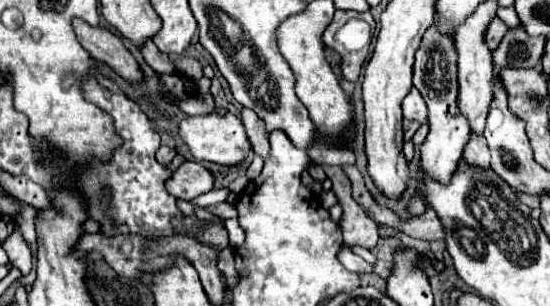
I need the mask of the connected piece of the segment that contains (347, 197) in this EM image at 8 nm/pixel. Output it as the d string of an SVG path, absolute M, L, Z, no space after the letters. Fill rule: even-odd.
M323 167L327 177L333 181L333 191L339 197L339 205L343 207L341 229L343 241L347 247L365 247L373 249L379 241L379 225L355 203L351 197L351 181L343 173L341 167Z

